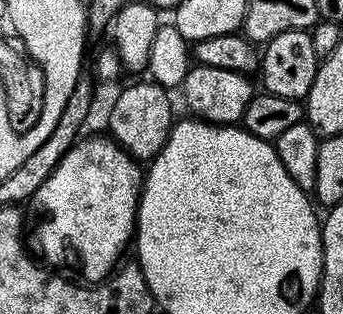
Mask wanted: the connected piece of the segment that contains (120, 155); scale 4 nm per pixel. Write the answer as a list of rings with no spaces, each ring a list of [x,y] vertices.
[[[90,133],[79,138],[74,146],[64,153],[56,169],[40,185],[32,200],[33,206],[38,206],[42,220],[38,223],[38,247],[42,250],[41,258],[47,264],[70,263],[75,259],[82,270],[81,278],[91,284],[102,282],[110,276],[111,271],[119,266],[118,258],[126,246],[131,246],[136,235],[138,221],[138,199],[142,195],[144,171],[139,160],[131,157],[128,152],[102,133]]]

